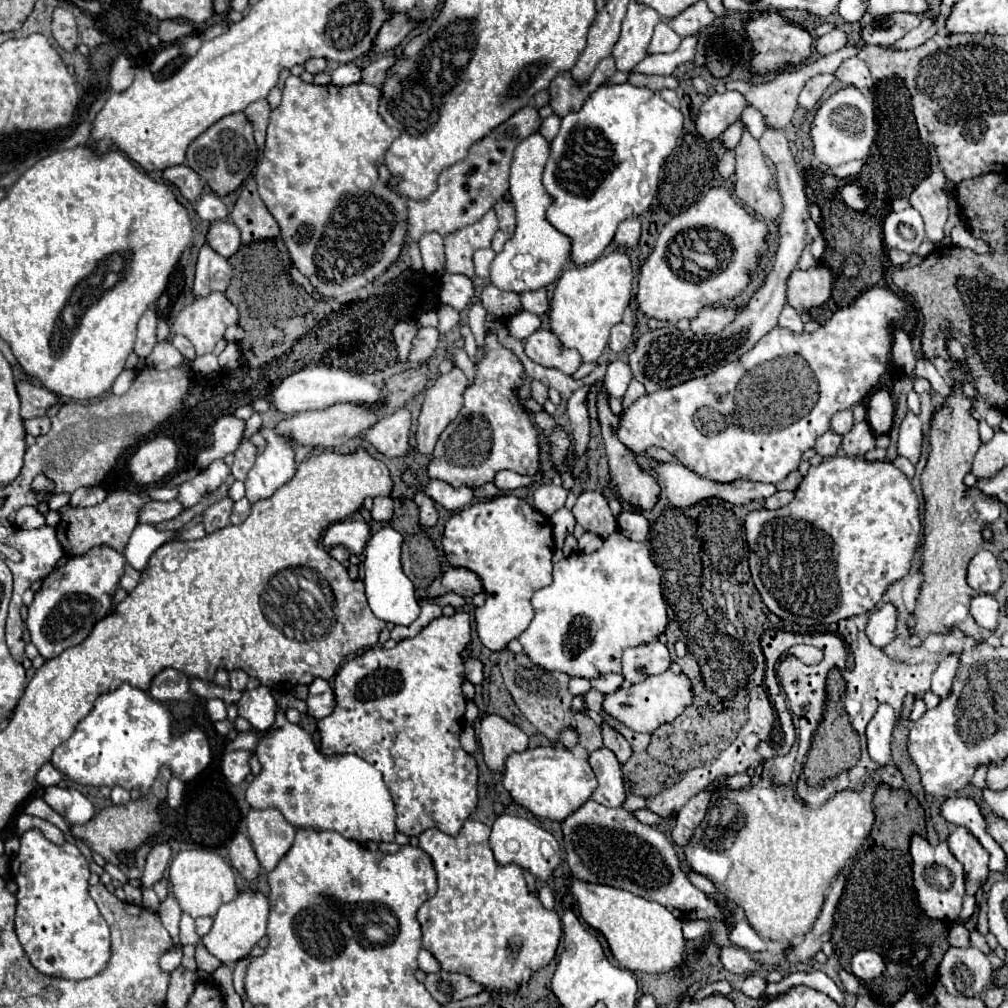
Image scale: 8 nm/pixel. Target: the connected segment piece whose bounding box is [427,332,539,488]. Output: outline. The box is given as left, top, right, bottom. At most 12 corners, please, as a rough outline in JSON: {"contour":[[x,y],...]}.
{"contour":[[495,332],[441,432],[429,478],[477,488],[533,476],[523,364]]}

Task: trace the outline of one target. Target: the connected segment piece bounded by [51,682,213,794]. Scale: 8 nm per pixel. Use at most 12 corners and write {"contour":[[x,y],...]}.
{"contour":[[125,682],[51,762],[77,784],[147,794],[161,766],[211,764],[203,730]]}

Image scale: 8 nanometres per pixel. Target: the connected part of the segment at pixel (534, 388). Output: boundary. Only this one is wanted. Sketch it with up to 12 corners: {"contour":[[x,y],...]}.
{"contour":[[539,380],[531,384],[531,396],[535,402],[545,404],[547,386]]}

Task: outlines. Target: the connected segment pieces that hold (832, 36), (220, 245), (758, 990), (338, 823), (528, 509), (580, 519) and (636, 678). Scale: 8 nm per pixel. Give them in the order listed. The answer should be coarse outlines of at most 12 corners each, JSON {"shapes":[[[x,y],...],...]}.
{"shapes":[[[841,30],[817,38],[815,50],[825,56],[847,44]],[[233,222],[211,224],[207,242],[229,258],[241,246]],[[759,974],[745,978],[741,992],[751,998],[761,998],[767,986]],[[277,710],[253,808],[365,844],[393,842],[379,770],[325,756]],[[517,496],[449,518],[451,566],[481,578],[475,628],[503,650],[551,584],[549,518]],[[581,492],[571,512],[601,538],[617,528],[599,492]],[[649,642],[623,652],[623,678],[631,684],[671,664],[665,644]]]}

